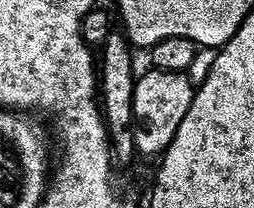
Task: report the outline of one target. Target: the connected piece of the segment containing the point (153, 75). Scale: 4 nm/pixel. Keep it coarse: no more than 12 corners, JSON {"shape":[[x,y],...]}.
{"shape":[[150,68],[134,82],[134,150],[161,157],[196,88]]}

